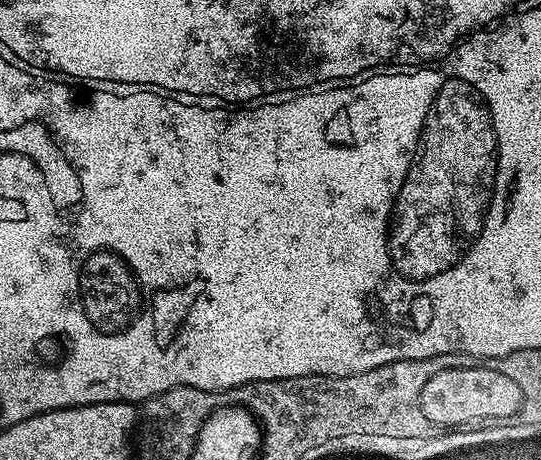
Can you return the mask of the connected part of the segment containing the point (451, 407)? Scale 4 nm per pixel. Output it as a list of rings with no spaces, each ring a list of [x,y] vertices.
[[[458,367],[457,370],[440,371],[421,387],[421,411],[431,423],[443,429],[456,429],[476,423],[505,420],[517,413],[522,404],[517,383],[500,371],[489,367]]]

